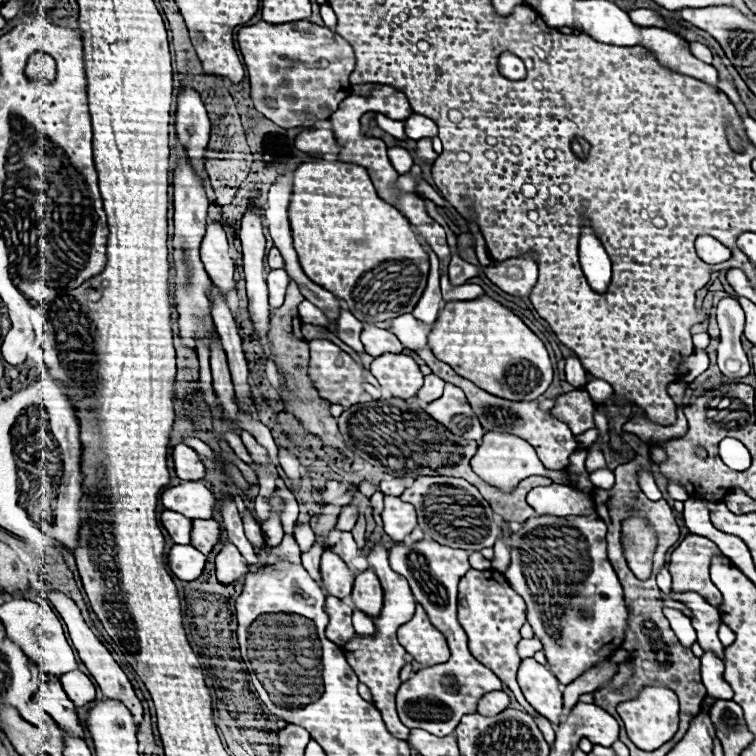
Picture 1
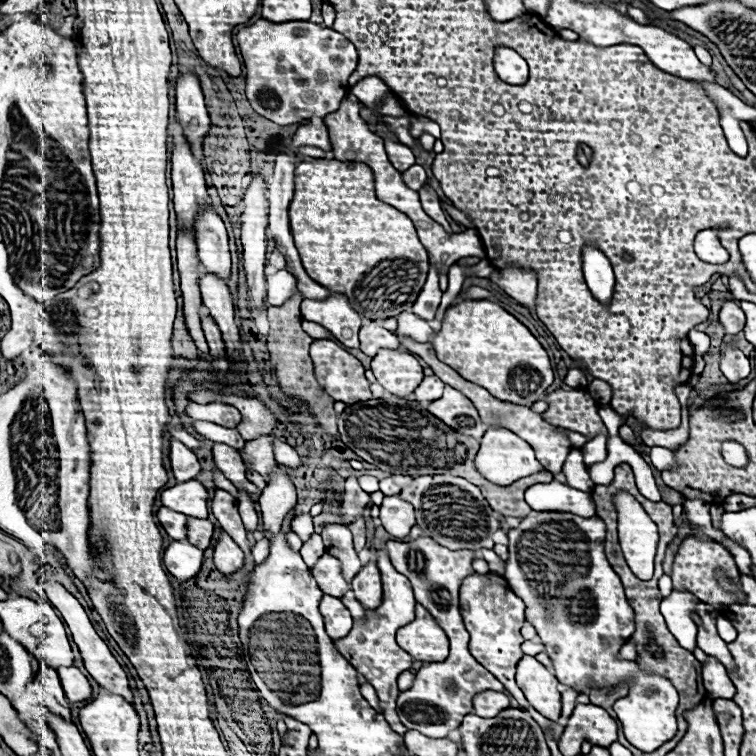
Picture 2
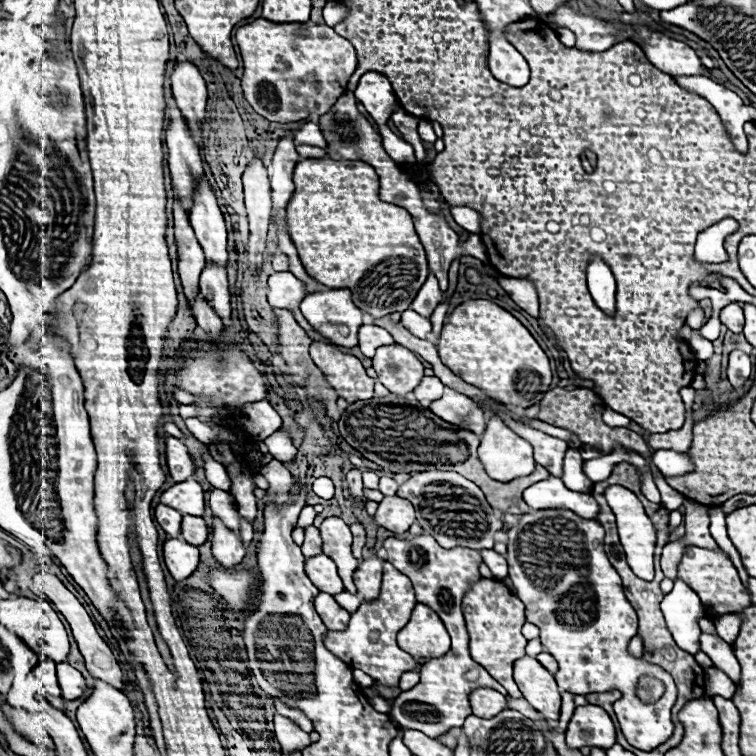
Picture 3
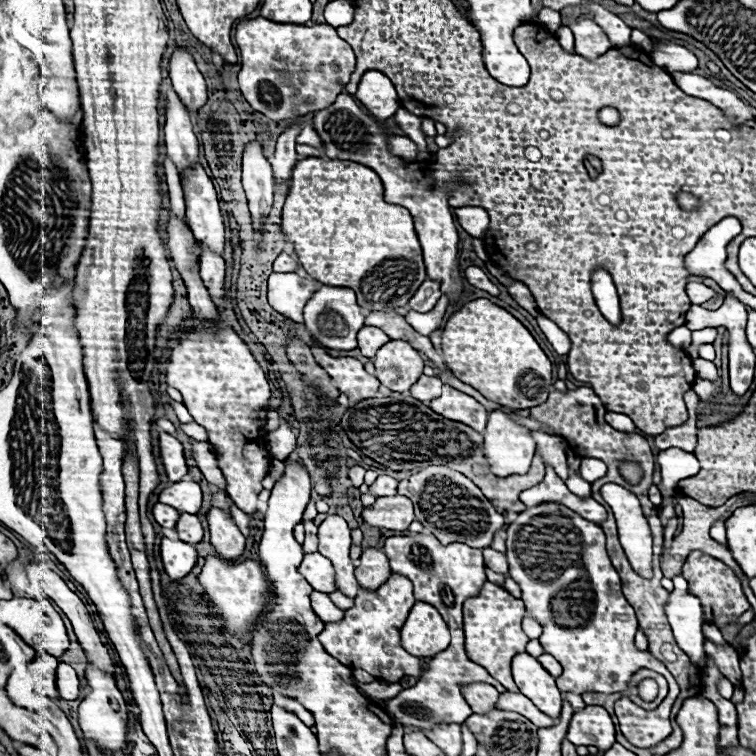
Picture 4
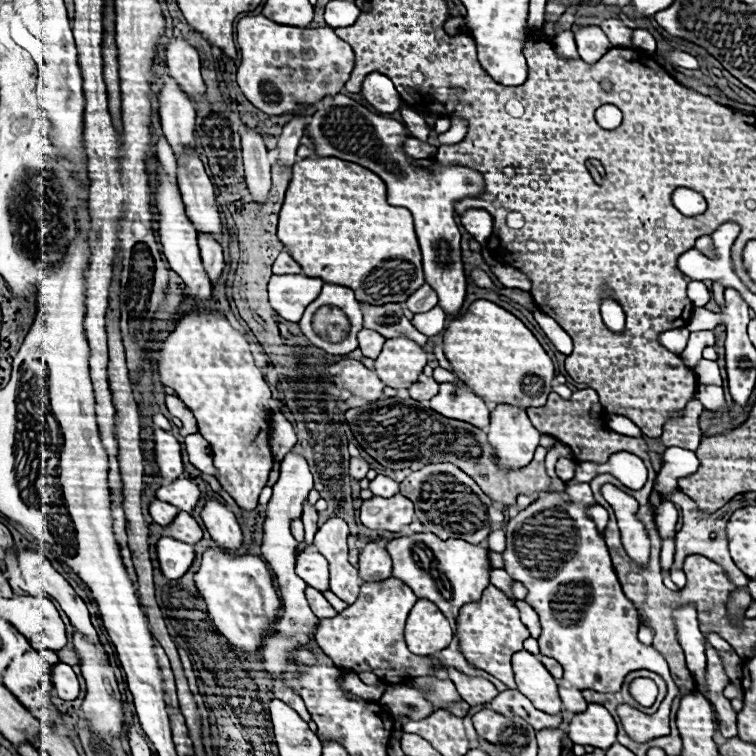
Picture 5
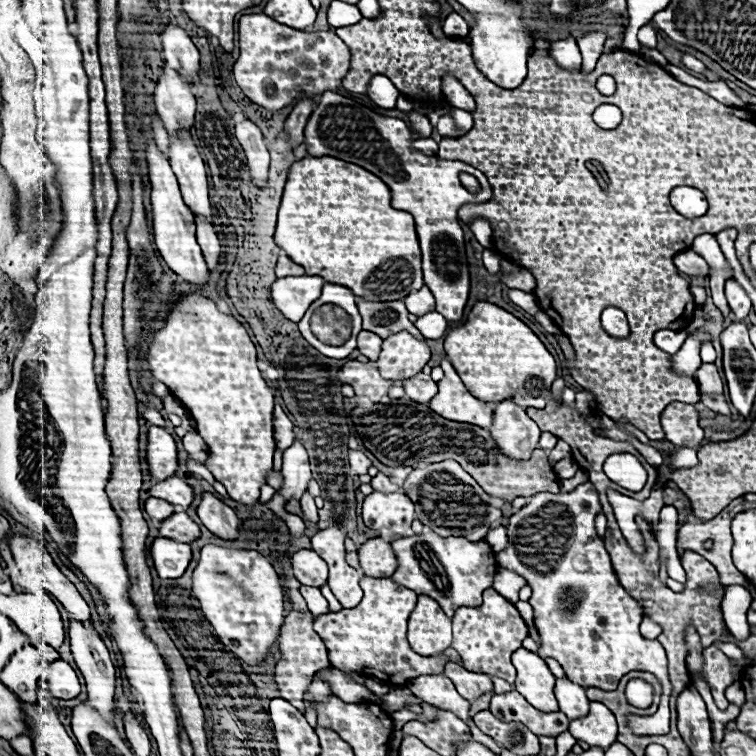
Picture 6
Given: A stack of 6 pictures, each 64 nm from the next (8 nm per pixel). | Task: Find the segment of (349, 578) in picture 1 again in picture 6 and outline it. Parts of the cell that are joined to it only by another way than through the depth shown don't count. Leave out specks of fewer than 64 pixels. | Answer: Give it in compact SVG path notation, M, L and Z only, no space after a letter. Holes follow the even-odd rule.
M310 548L298 550L290 556L292 574L306 586L322 586L328 580L328 566L326 562Z

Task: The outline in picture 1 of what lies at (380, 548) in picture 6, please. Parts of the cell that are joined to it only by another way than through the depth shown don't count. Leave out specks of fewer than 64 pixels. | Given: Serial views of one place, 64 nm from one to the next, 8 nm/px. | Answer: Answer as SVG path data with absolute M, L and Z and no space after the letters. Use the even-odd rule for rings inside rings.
M368 568L366 572L356 576L352 600L358 610L366 612L368 616L378 616L378 612L382 608L382 586L372 568Z

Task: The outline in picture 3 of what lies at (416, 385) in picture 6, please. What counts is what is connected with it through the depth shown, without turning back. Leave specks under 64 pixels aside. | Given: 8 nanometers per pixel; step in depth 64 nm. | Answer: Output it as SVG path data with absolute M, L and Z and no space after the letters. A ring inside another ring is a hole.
M424 376L422 382L414 388L414 396L422 406L428 406L432 400L438 400L442 396L444 384L436 376Z

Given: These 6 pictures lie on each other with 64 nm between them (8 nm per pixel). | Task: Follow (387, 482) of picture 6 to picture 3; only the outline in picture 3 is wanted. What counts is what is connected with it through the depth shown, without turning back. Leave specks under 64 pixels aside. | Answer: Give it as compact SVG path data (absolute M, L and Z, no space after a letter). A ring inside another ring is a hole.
M382 476L382 478L380 478L380 484L378 484L378 490L380 490L384 496L394 496L396 490L398 490L398 484L396 484L394 478Z

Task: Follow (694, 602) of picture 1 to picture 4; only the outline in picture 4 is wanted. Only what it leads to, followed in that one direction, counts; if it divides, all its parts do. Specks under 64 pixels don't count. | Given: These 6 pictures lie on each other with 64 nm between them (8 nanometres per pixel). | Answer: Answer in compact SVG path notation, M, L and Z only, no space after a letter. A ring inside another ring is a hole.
M710 640L704 642L704 650L708 656L714 658L714 662L718 662L718 668L720 672L734 684L734 686L740 686L740 656L738 652L726 644L726 646L718 646L718 644L712 644Z

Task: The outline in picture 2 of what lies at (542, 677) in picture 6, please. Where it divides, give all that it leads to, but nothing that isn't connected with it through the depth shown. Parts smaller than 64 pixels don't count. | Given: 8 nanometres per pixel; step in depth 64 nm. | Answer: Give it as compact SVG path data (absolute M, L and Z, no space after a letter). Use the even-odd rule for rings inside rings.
M524 656L516 666L516 682L534 710L554 722L560 718L558 680L546 666L532 656Z

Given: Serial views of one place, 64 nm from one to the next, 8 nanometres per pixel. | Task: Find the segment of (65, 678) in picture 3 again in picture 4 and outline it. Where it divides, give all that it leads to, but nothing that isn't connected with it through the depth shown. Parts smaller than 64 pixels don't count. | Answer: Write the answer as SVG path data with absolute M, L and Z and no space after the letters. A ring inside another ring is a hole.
M60 662L56 670L56 686L58 686L58 694L62 700L76 700L80 694L80 680L74 668Z

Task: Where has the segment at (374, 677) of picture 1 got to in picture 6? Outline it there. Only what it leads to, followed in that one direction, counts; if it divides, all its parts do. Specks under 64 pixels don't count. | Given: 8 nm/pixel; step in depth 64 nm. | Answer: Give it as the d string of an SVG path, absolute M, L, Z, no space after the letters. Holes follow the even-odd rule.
M364 578L360 587L364 590L364 598L356 608L342 608L340 612L322 614L314 620L314 630L322 636L330 664L338 670L356 670L360 674L376 676L386 684L404 686L410 680L424 674L440 674L448 656L432 656L424 658L416 654L406 638L406 624L410 612L416 608L416 594L408 588L394 584L390 578Z

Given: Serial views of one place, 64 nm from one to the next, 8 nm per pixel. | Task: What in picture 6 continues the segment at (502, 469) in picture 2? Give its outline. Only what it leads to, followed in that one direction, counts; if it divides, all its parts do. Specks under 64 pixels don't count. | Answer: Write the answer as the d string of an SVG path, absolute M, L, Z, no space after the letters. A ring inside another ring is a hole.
M506 400L494 410L494 424L490 426L492 436L498 440L498 448L506 456L516 460L528 460L538 448L540 428L518 404Z

